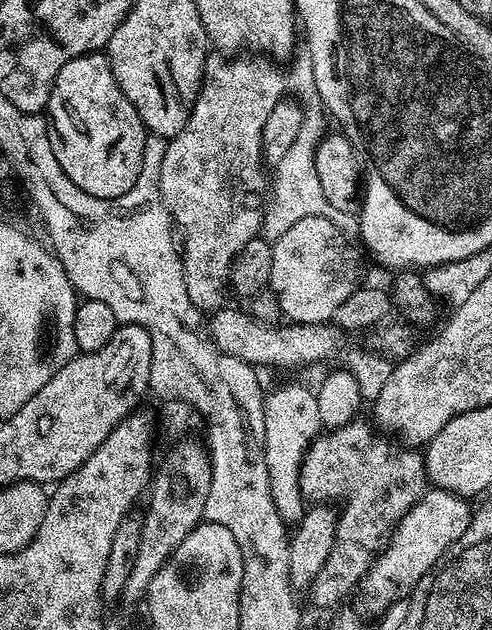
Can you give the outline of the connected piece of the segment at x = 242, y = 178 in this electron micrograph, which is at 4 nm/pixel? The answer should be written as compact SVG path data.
M222 53L207 58L202 87L198 90L188 121L184 129L166 143L158 174L158 192L180 240L184 289L188 289L192 305L202 313L213 313L227 302L230 266L248 241L259 238L264 210L262 190L268 187L268 171L265 171L267 168L262 158L264 121L268 121L268 113L276 109L288 91L288 79L282 76L277 62L266 57L238 58L242 57L227 57Z

